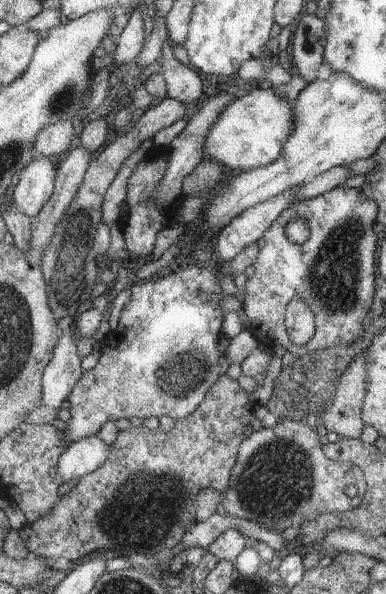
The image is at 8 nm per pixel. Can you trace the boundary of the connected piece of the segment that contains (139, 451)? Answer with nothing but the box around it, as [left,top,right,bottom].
[25,373,264,561]

